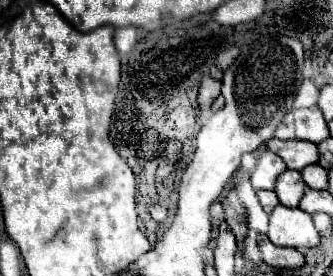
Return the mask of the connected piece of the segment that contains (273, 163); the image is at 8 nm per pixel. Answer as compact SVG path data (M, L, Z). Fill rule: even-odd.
M265 149L259 155L257 167L251 175L251 183L253 189L275 189L275 181L277 177L287 169L287 165L283 165L283 161L279 159L279 155L271 153L269 149Z

